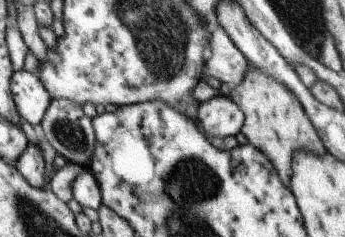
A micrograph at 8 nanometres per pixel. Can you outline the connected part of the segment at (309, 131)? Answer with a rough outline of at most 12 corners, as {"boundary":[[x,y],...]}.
{"boundary":[[250,65],[229,99],[288,187],[296,150],[327,153],[280,80]]}

